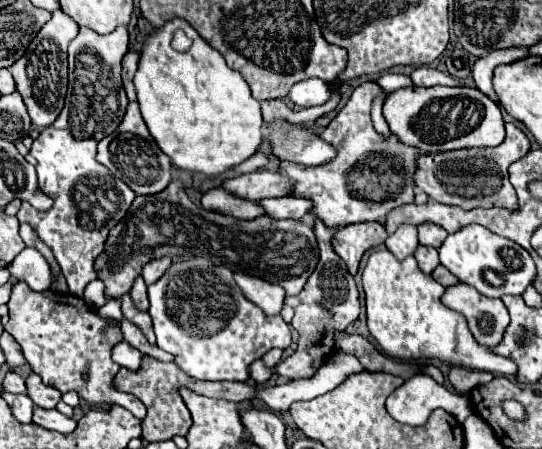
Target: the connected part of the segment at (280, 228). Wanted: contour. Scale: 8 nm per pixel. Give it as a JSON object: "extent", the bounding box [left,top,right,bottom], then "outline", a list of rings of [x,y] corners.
{"extent":[94,182,318,300],"outline":[[[170,182],[162,192],[150,194],[150,196],[136,196],[132,202],[128,214],[110,230],[110,236],[104,244],[102,254],[94,260],[94,270],[98,278],[104,282],[104,294],[106,300],[118,300],[124,294],[130,292],[134,280],[140,276],[142,268],[162,256],[170,258],[190,258],[190,256],[204,256],[212,264],[220,264],[230,268],[232,272],[242,272],[250,276],[258,276],[264,280],[270,280],[274,284],[280,284],[286,290],[286,296],[298,294],[308,276],[314,272],[316,262],[318,262],[318,246],[316,238],[310,226],[302,224],[300,220],[274,220],[270,216],[258,216],[254,220],[238,220],[230,216],[218,214],[218,224],[216,224],[216,214],[212,216],[210,212],[198,208],[188,194],[184,192],[180,182]]]}

